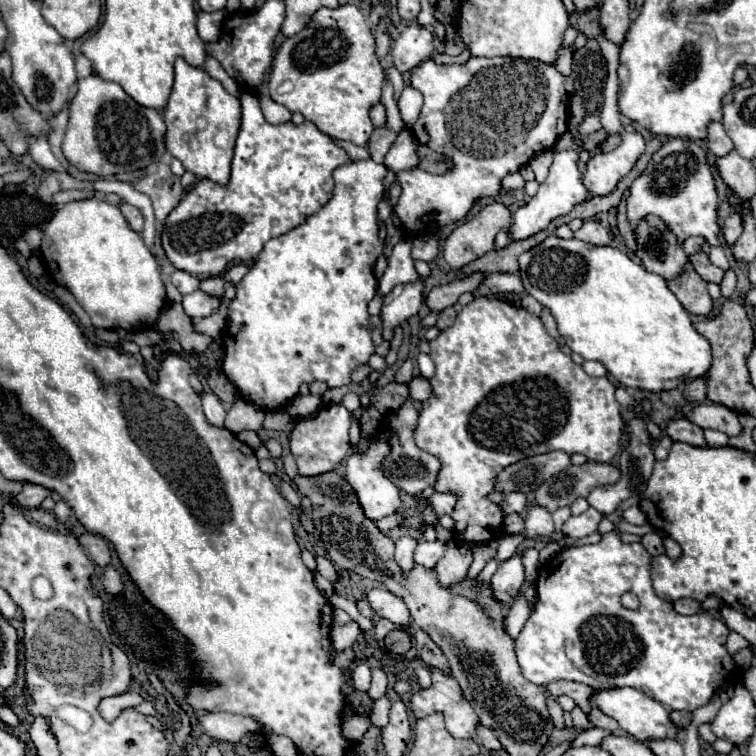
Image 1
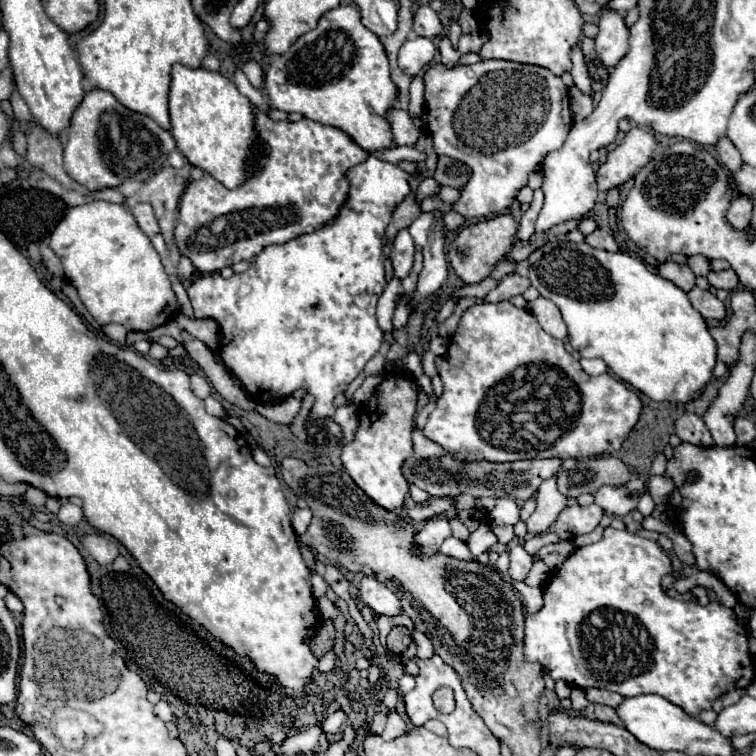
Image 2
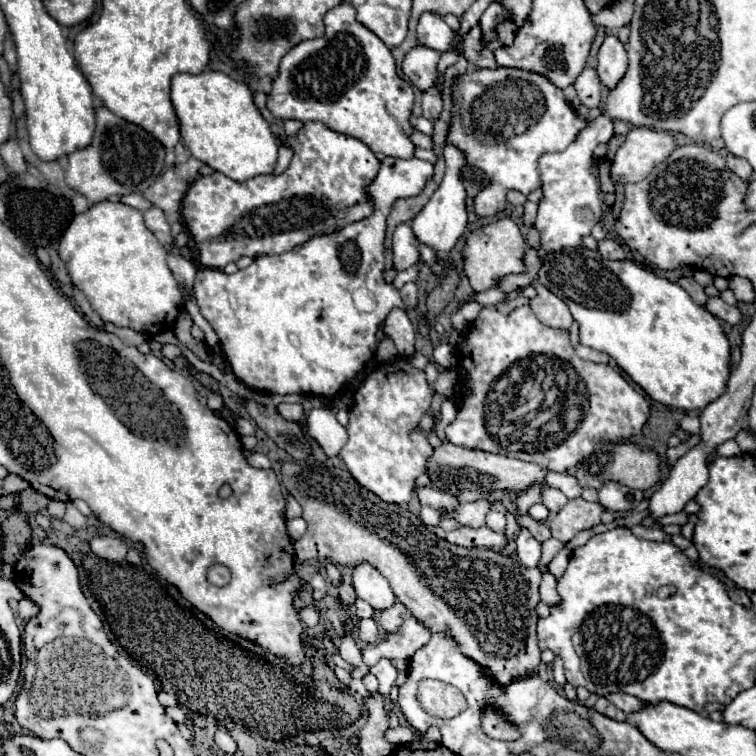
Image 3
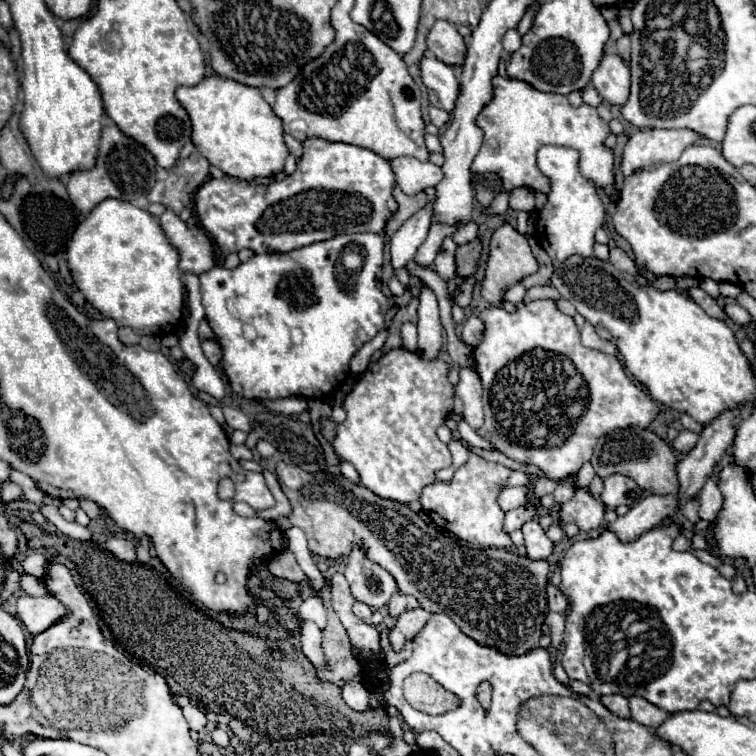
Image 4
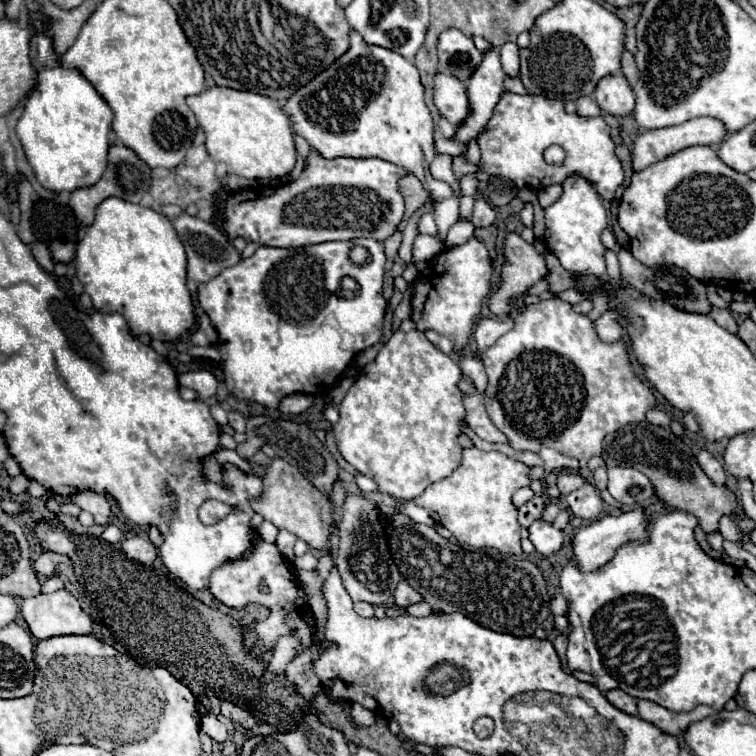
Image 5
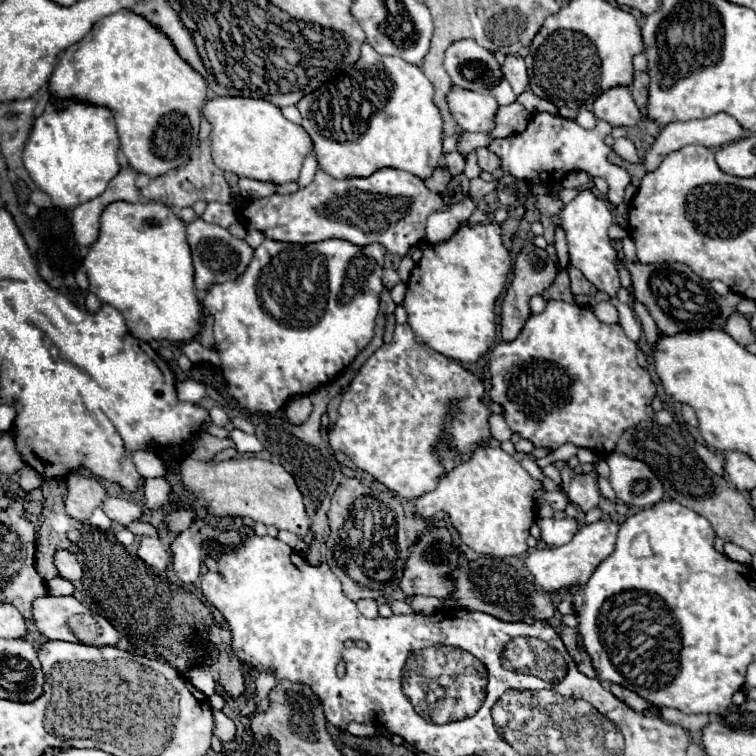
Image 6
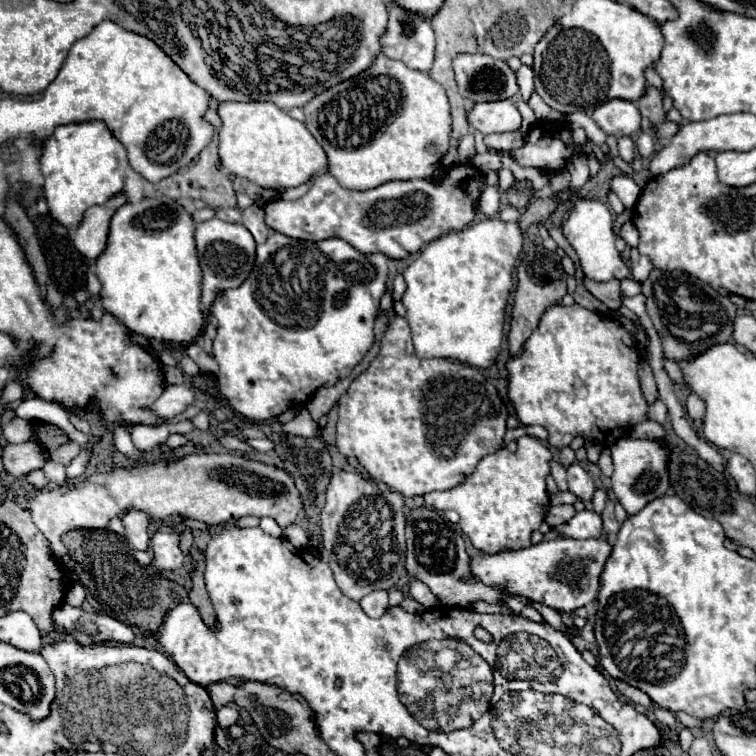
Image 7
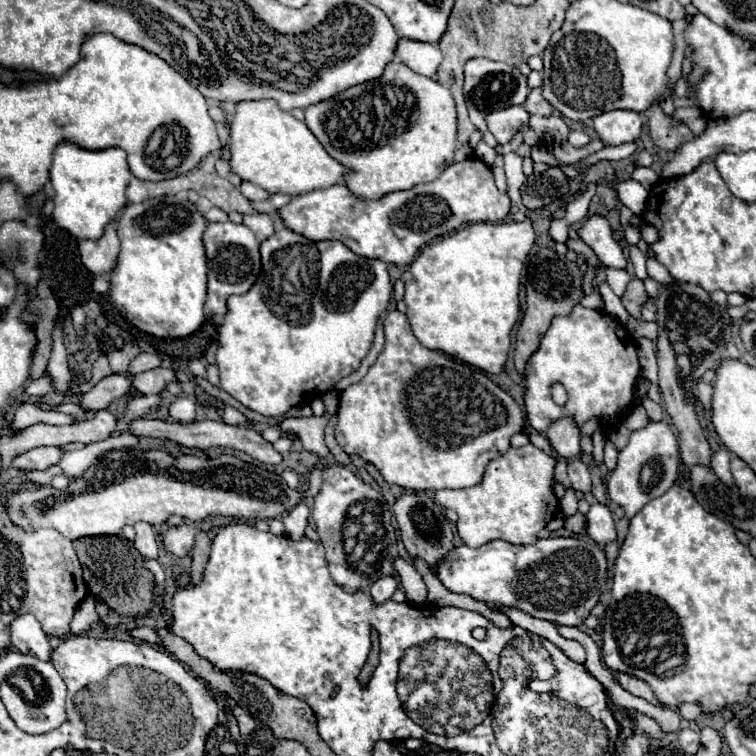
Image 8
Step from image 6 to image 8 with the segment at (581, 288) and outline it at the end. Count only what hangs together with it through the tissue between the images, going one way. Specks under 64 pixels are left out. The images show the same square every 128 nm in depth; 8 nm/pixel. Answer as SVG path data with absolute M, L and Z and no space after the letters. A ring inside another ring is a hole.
M638 278L630 280L630 284L626 286L626 292L624 292L624 296L622 296L620 300L622 300L624 308L628 310L628 314L632 314L634 318L640 320L640 308L642 308L642 304L646 302L644 284L642 284Z

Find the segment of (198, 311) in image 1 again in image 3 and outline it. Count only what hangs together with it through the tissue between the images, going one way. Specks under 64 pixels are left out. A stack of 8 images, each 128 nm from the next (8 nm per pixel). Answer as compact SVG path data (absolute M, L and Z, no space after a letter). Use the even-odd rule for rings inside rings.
M382 158L380 170L374 182L366 188L372 200L372 216L346 224L332 234L320 234L284 254L258 256L248 268L236 274L226 274L214 268L202 268L196 274L194 298L202 316L210 322L220 338L224 356L232 366L236 378L252 390L270 394L312 394L320 398L332 398L346 382L374 356L380 322L392 308L402 308L402 298L392 284L384 280L386 218L400 198L420 194L424 184L432 178L434 166L420 158ZM352 242L358 252L356 266L348 266L340 260L338 250ZM312 410L307 417L306 428L308 436L314 438L328 456L338 456L340 448L348 440L346 428L338 424L334 410Z

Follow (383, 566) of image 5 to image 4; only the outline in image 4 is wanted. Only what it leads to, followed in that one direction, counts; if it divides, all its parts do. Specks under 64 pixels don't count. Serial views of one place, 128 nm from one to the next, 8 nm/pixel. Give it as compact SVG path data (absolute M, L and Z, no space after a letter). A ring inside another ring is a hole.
M352 548L350 556L346 558L346 572L344 572L352 596L372 608L382 608L388 604L392 594L398 590L396 582L388 572L384 572L378 564L370 562L360 548Z

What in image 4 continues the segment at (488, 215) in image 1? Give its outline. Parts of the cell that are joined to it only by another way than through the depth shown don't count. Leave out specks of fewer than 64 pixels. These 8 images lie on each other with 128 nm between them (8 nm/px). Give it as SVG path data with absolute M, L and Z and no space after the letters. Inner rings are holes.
M502 224L490 238L490 256L486 260L486 274L482 280L482 296L488 302L502 302L502 294L506 288L518 284L524 276L530 276L538 270L538 262L534 260L528 240L524 234L514 230L510 224Z

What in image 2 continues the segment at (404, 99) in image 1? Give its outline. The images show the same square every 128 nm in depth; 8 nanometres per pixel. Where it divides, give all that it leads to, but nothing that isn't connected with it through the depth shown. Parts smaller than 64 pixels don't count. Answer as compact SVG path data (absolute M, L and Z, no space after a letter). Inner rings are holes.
M414 76L410 84L410 104L408 104L408 114L410 118L418 118L424 110L424 84L422 76Z

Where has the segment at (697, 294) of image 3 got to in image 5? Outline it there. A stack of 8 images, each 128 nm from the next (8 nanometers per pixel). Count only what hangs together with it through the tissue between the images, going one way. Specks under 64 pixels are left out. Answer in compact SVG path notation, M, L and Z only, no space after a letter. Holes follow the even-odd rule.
M712 306L712 310L710 310L710 318L712 318L716 324L720 324L722 328L726 328L728 332L736 334L736 330L738 330L738 322L734 320L734 316L732 316L728 310L722 310L722 308Z

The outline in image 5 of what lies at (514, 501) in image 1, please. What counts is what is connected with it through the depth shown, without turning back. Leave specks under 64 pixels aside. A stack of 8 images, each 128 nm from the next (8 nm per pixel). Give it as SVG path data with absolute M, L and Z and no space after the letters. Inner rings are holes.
M474 446L464 448L462 462L452 476L430 484L422 496L414 498L414 504L426 508L434 522L450 530L466 550L496 548L508 554L522 554L520 524L516 520L518 510L512 504L512 494L530 484L528 472L530 468L526 464L512 460L502 452L484 452Z

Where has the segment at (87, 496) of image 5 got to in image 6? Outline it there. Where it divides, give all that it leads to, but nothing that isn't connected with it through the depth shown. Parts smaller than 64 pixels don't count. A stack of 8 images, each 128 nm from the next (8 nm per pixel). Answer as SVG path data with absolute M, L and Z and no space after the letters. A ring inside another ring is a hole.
M110 496L102 502L102 510L114 522L120 522L124 526L134 522L134 520L138 520L142 516L142 508L138 504L132 504L128 500L120 500L120 498L110 498Z

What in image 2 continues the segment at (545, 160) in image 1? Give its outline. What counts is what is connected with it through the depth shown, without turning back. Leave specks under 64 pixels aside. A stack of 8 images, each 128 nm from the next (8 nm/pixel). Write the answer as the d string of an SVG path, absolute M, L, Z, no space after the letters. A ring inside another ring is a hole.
M534 190L534 200L530 204L530 210L526 210L520 218L520 224L518 224L518 230L516 230L516 238L518 240L528 240L532 234L534 234L534 222L536 222L536 216L542 208L542 200L544 200L544 194L542 190Z

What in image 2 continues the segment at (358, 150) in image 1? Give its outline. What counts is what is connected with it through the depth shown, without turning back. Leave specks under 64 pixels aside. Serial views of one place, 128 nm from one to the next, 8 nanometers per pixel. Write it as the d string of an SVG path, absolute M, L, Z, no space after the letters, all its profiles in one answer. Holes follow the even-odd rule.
M392 146L392 148L386 148L386 150L372 150L368 152L380 160L386 160L386 162L398 162L398 160L416 160L416 162L422 162L426 156L422 152L418 152L414 146Z

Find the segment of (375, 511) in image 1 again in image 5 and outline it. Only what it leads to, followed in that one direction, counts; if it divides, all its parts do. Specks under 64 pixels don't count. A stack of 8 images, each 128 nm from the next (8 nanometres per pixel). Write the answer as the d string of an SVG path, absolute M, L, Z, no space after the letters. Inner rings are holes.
M398 330L362 372L366 374L352 384L338 406L340 420L332 426L336 446L348 464L378 484L380 494L388 494L396 500L414 500L428 484L448 478L460 464L462 448L458 444L458 420L464 418L464 406L462 392L456 384L462 378L462 370L450 356L436 350L424 338L424 332L412 330L406 334Z

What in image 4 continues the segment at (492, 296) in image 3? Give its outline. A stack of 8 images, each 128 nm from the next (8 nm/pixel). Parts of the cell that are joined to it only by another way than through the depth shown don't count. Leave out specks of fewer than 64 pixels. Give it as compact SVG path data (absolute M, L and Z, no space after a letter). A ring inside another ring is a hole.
M516 284L508 288L503 296L503 300L506 302L511 302L517 308L520 308L521 304L524 301L526 295L526 288L521 284Z

